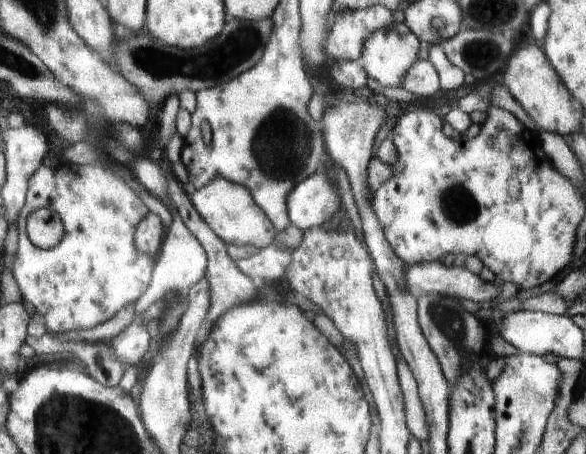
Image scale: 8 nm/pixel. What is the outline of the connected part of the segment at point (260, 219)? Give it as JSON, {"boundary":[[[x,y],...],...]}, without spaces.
{"boundary":[[[216,177],[210,184],[190,196],[194,209],[198,211],[202,220],[212,229],[212,232],[224,243],[238,247],[254,245],[266,248],[273,244],[277,231],[273,223],[266,216],[264,210],[254,201],[253,195],[245,186],[226,181],[224,177]]]}

